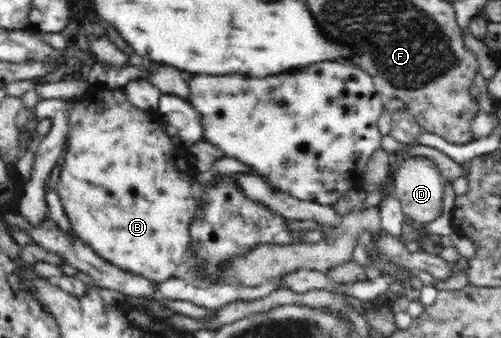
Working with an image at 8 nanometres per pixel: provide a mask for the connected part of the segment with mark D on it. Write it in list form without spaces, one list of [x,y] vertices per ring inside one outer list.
[[[408,156],[396,173],[393,195],[400,201],[405,215],[425,225],[440,217],[447,182],[430,159]]]

